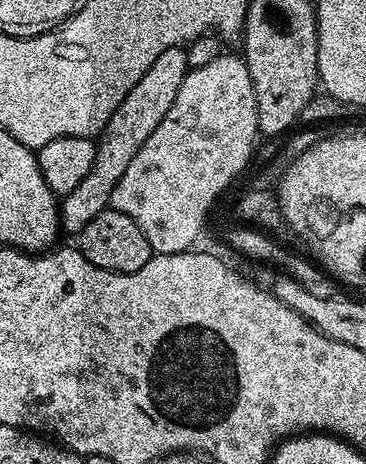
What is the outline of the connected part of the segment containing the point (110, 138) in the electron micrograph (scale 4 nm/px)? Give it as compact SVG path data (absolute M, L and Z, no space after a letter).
M184 47L163 50L163 54L159 54L159 58L151 62L151 70L147 70L147 74L143 74L143 78L139 78L139 82L131 86L131 94L127 94L127 98L119 102L119 110L111 114L107 126L101 131L97 140L95 162L91 162L87 178L83 178L83 182L79 182L79 186L75 186L71 194L60 197L61 226L66 233L81 233L87 222L91 222L91 218L109 208L111 190L119 186L119 178L123 178L127 166L131 166L131 158L139 154L143 142L147 142L147 138L155 134L155 126L159 126L167 110L171 110L175 97L179 94L179 86L183 86L183 78L187 78L189 69Z

